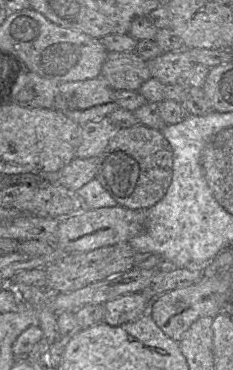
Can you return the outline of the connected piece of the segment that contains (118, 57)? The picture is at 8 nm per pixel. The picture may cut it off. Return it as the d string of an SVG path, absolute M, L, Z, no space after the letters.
M108 52L100 77L115 91L138 91L151 73L147 62L135 52Z

